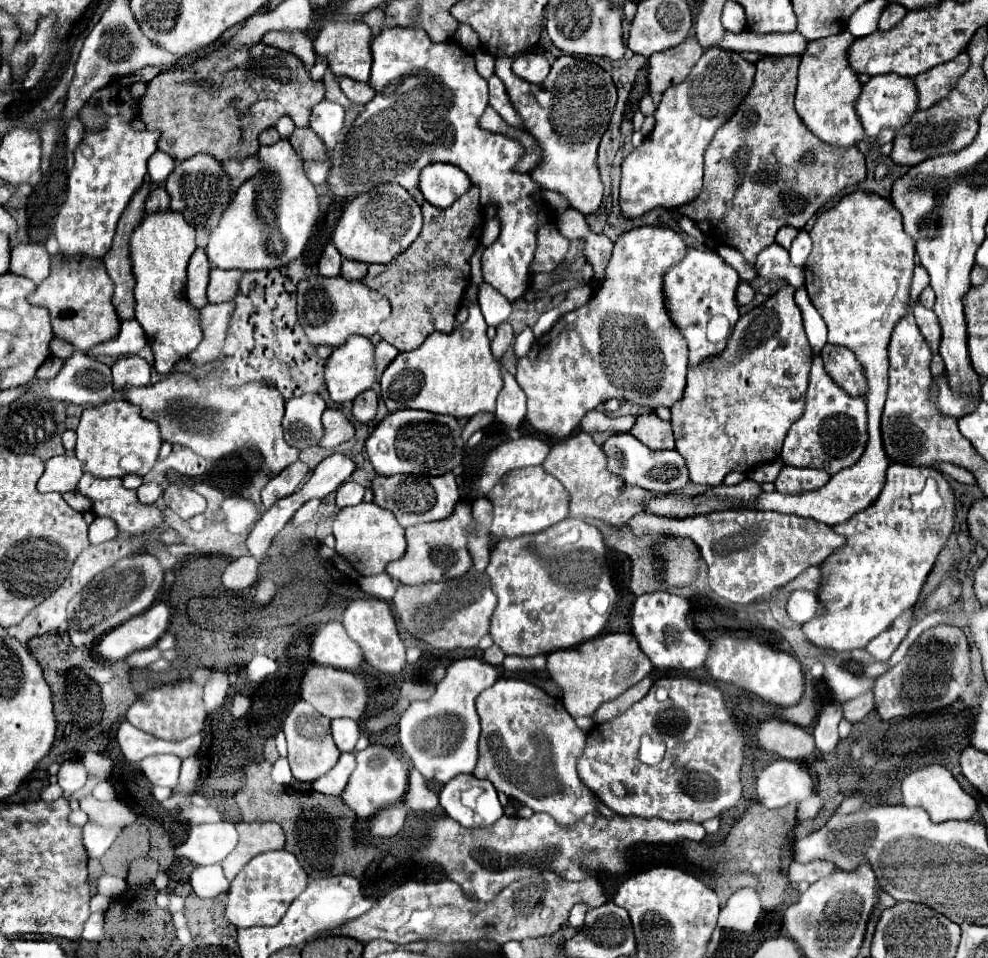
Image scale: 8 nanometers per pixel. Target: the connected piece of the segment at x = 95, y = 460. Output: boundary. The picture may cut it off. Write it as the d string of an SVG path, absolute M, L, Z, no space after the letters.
M113 399L99 407L89 407L81 415L75 457L83 463L83 471L93 473L95 477L123 477L129 473L145 475L153 469L159 449L161 435L157 425L143 419L139 415L139 407L127 403L125 399Z

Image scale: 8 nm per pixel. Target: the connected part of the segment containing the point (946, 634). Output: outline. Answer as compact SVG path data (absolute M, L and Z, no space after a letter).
M935 625L927 629L907 651L903 661L875 681L875 707L881 719L921 715L951 705L969 685L971 651L969 641L957 625Z

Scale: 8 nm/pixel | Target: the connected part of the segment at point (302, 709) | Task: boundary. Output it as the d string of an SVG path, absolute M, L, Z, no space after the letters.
M303 699L293 705L287 719L283 721L283 733L289 745L289 765L297 781L313 783L317 781L317 777L333 769L335 763L339 761L341 753L339 749L335 749L335 743L331 737L331 719L323 717L321 713L315 713L315 709L311 709L311 705L307 705L307 701Z

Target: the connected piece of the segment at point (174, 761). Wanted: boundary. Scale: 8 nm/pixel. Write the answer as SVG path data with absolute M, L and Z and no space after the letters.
M151 755L137 761L137 767L153 785L173 789L179 783L181 759L177 755Z

